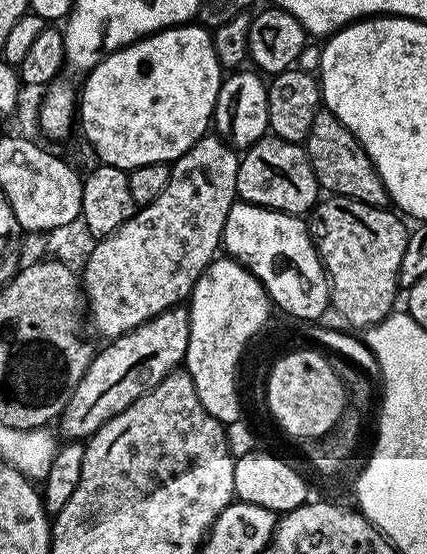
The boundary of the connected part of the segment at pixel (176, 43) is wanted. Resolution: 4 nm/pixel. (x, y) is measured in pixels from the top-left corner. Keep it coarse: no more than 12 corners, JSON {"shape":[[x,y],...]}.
{"shape":[[160,29],[79,89],[98,162],[172,163],[210,132],[212,32]]}

